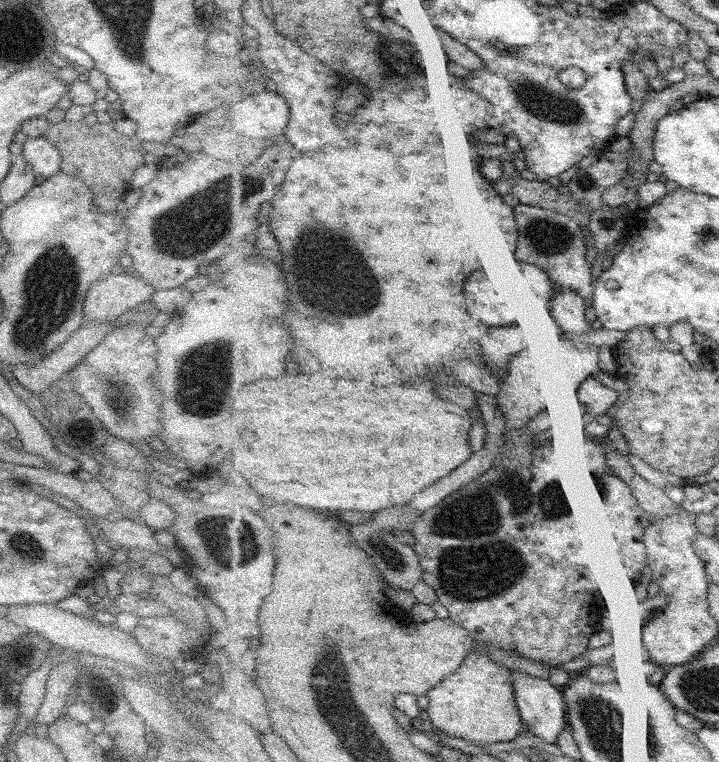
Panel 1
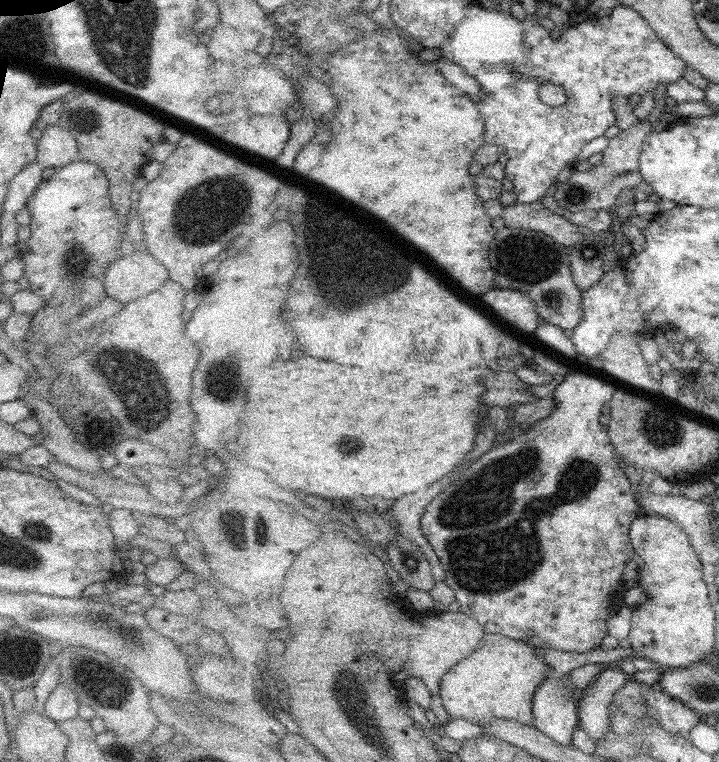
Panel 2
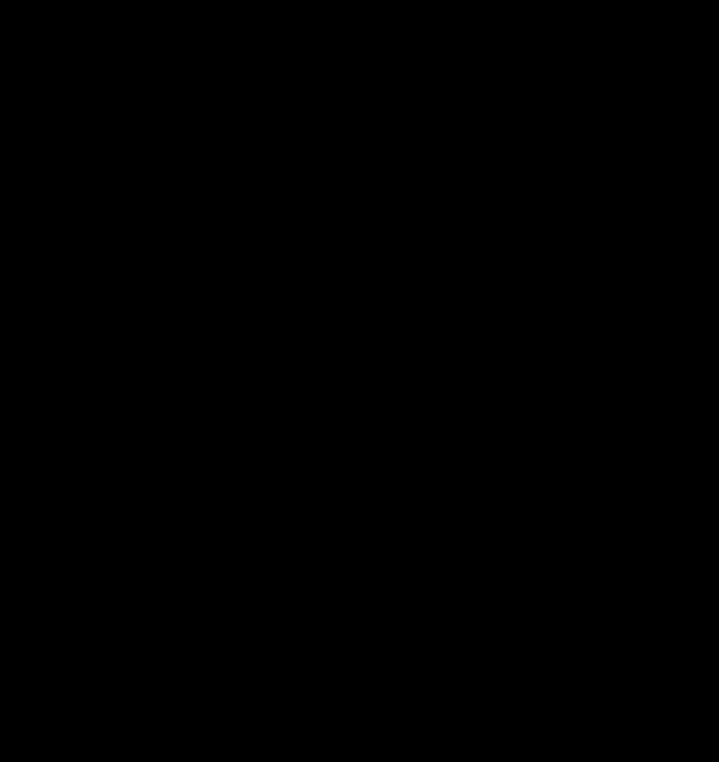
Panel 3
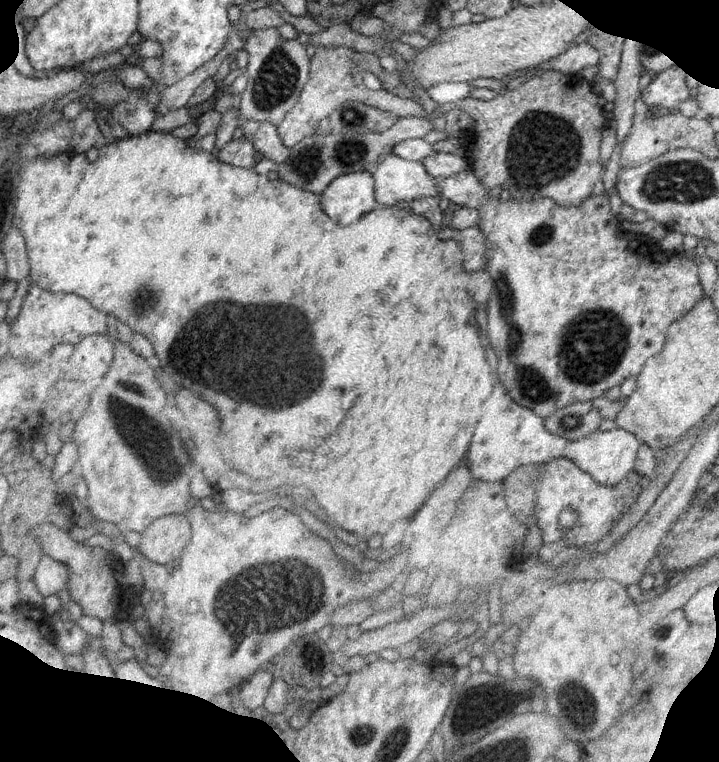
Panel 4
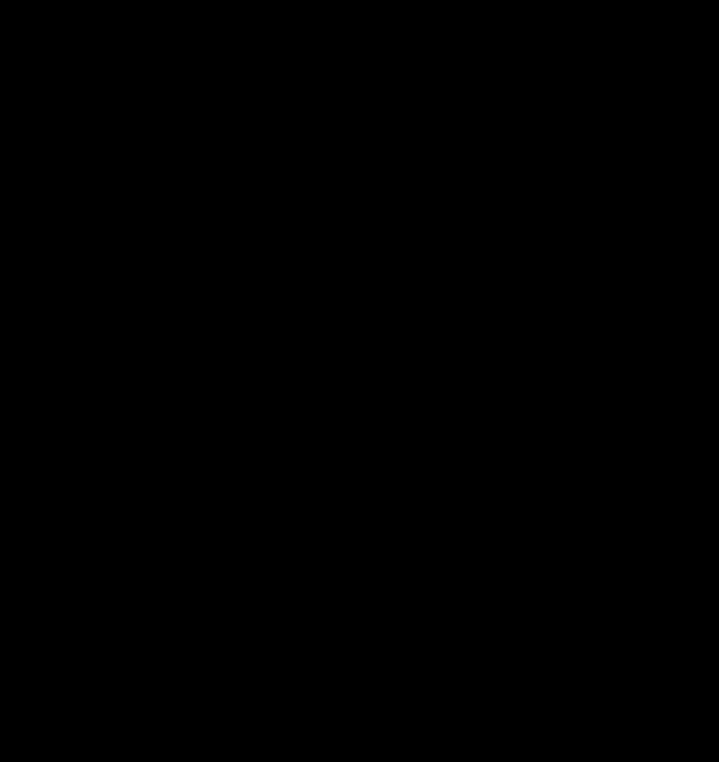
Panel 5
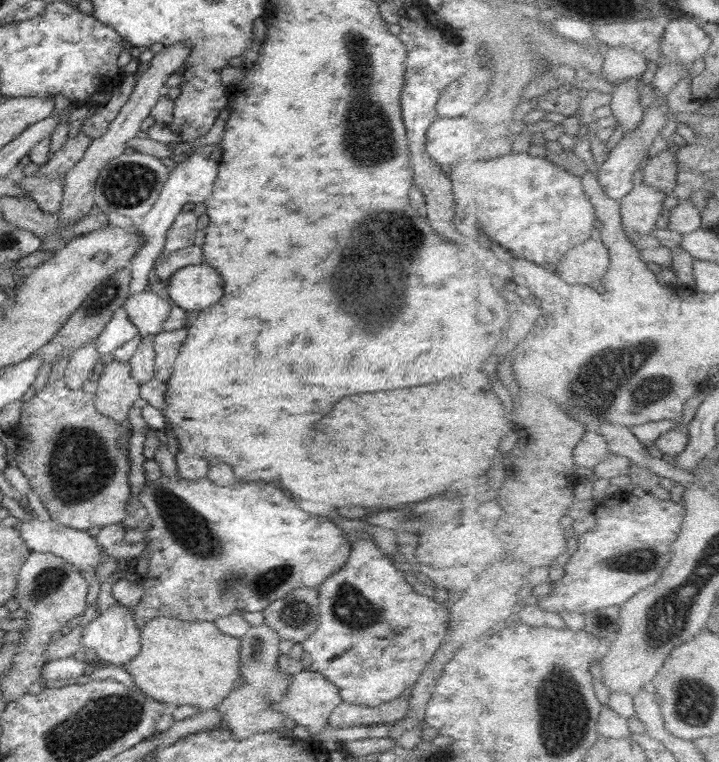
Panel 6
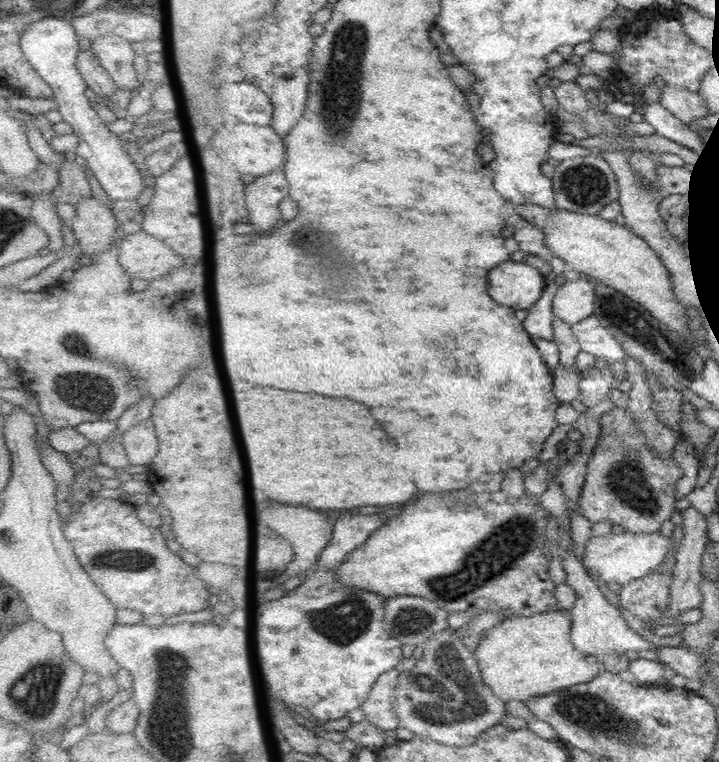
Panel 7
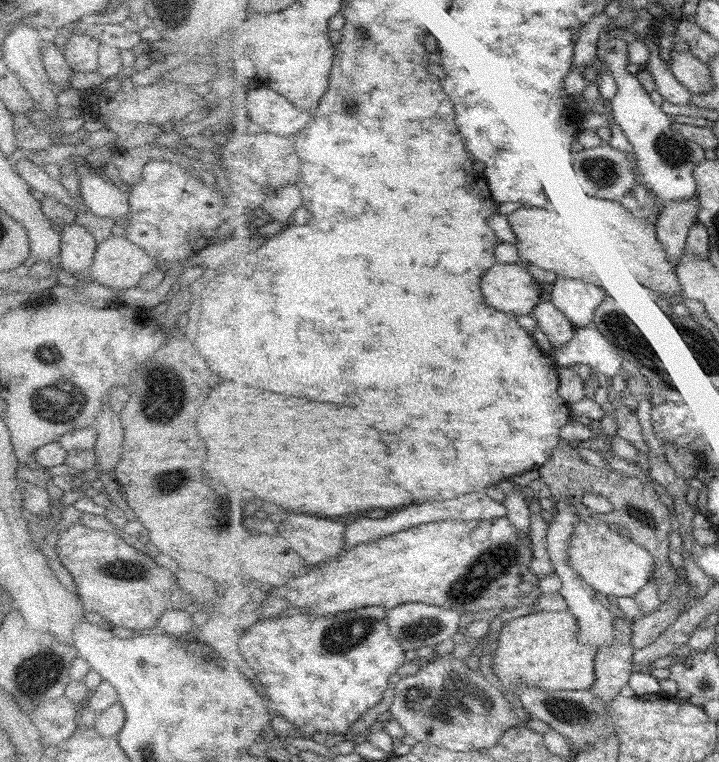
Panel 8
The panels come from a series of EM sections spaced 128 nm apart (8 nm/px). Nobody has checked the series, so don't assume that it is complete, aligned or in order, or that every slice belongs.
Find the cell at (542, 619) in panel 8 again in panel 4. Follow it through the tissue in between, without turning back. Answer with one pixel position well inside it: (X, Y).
(677, 387)

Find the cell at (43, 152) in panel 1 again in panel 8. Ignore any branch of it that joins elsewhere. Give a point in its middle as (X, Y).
(78, 248)

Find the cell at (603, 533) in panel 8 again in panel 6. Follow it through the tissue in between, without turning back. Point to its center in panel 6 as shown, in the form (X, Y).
(75, 546)

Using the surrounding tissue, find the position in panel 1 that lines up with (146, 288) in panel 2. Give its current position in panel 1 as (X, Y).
(126, 303)

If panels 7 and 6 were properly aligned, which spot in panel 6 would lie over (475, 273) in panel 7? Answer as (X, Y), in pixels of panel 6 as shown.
(236, 272)

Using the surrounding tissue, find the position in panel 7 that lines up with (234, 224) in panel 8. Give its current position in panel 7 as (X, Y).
(221, 221)

